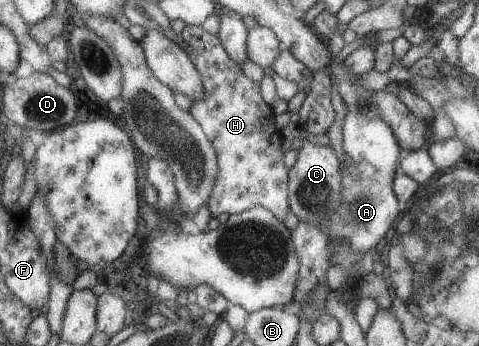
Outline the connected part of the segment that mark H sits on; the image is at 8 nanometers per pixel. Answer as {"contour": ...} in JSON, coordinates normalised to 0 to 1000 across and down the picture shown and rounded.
{"contour":[[[386,72],[376,101],[395,139],[386,156],[395,159],[424,249],[420,289],[392,286],[392,327],[422,370],[453,454],[455,500],[430,590],[441,630],[466,613],[489,621],[545,595],[589,639],[603,613],[601,491],[591,480],[589,393],[574,370],[566,309],[545,283],[543,240],[507,214],[499,188],[474,162],[453,101],[407,72]]]}

